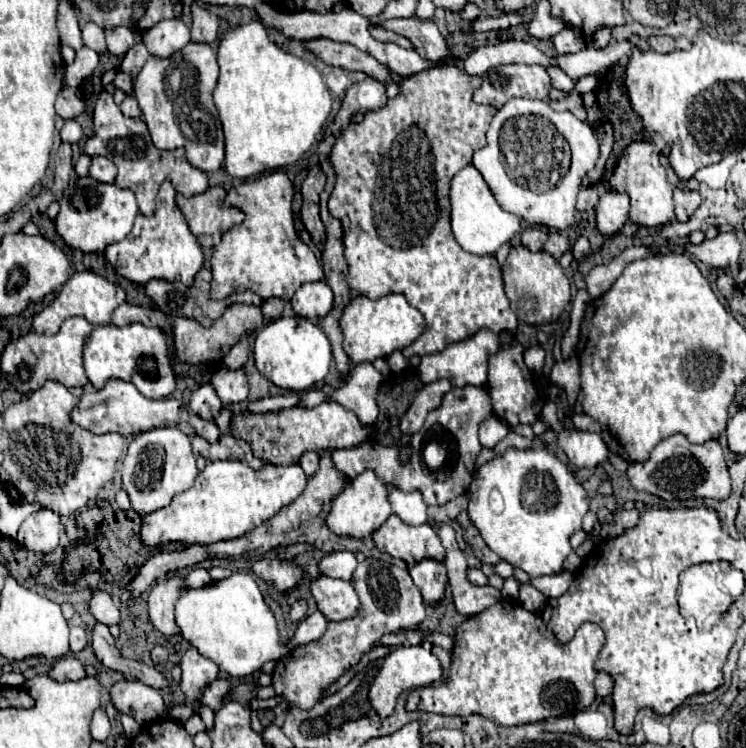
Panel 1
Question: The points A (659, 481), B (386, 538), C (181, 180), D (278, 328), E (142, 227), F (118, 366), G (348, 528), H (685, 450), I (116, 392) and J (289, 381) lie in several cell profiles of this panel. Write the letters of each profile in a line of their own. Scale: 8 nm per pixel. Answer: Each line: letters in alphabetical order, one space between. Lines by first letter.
A H
B
C
D J
E
F
G
I

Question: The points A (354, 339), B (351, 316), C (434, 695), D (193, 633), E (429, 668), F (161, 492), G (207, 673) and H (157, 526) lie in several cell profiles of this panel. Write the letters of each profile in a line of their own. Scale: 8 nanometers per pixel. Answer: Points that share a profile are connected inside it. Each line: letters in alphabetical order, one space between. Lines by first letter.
A B
C
D
E
F
G
H

